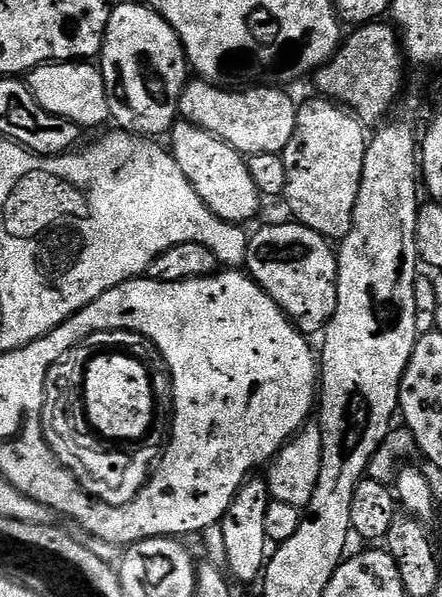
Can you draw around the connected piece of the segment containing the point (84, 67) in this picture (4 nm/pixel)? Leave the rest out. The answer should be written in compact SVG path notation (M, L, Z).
M56 62L37 66L25 77L27 89L41 102L49 114L69 118L79 124L80 129L95 128L108 123L110 117L109 98L100 69L91 62Z

